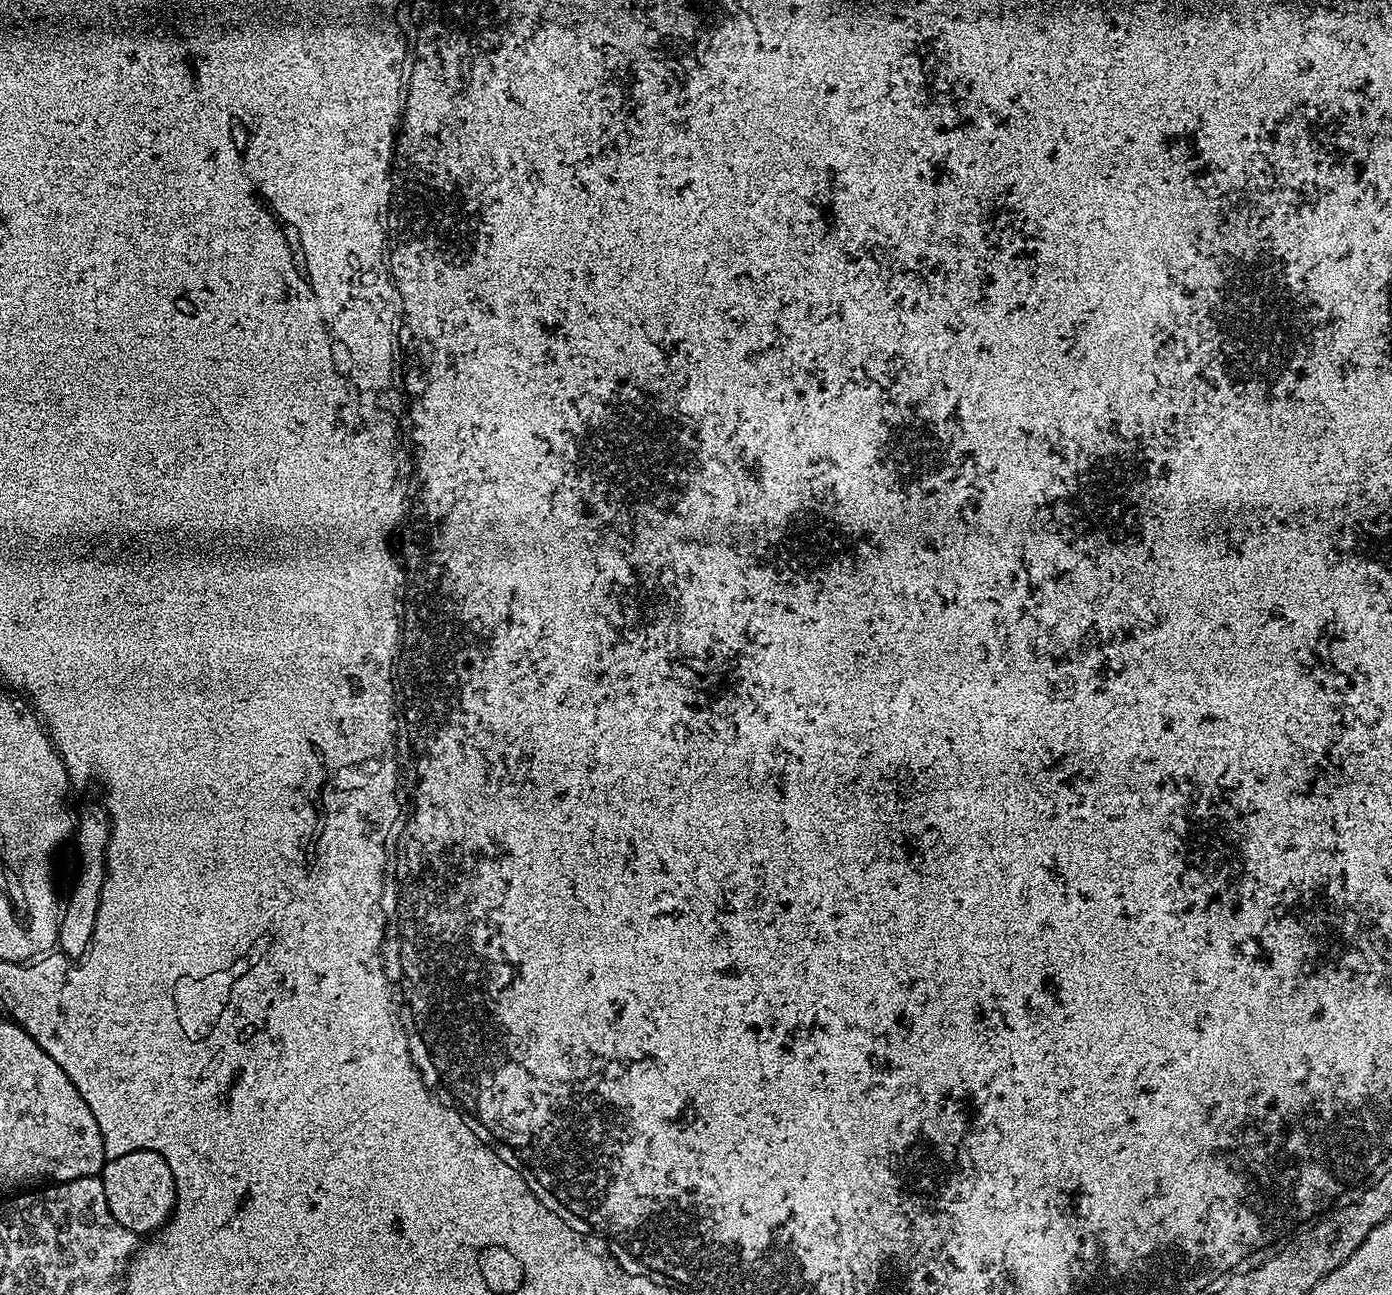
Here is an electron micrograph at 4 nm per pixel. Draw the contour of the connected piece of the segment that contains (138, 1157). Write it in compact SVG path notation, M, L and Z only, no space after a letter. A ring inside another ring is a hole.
M131 1151L116 1159L107 1159L100 1177L111 1214L124 1229L137 1236L159 1231L175 1211L176 1183L173 1171L166 1158L157 1151Z

